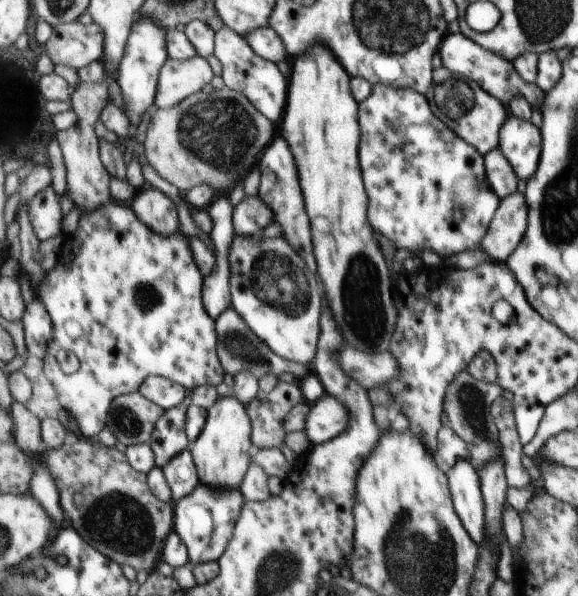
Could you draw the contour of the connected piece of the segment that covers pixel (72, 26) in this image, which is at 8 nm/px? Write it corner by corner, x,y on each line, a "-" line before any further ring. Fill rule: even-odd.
70,22
57,25
46,43
46,53
54,65
82,69
104,55
104,33
100,25

